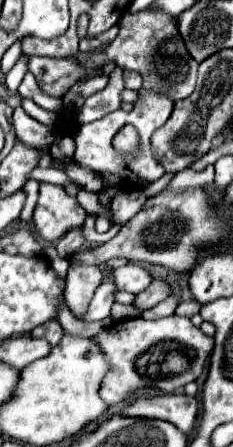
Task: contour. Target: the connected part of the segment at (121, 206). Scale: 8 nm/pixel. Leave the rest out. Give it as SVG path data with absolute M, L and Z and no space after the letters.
M174 173L164 174L144 189L120 190L111 202L112 224L120 226L126 224L142 209L147 197L164 190L173 177Z

